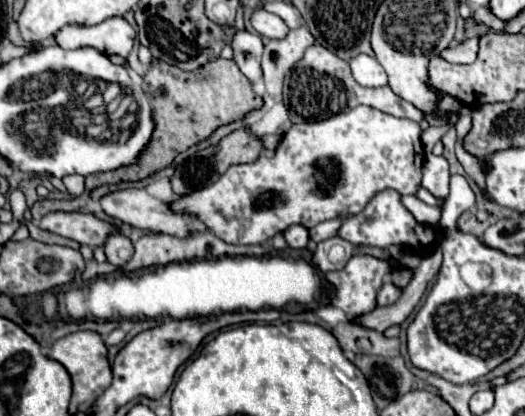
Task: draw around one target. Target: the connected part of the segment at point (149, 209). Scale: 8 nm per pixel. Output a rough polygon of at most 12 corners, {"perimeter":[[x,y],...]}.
{"perimeter":[[136,187],[106,193],[108,217],[176,237],[188,235],[192,215]]}

